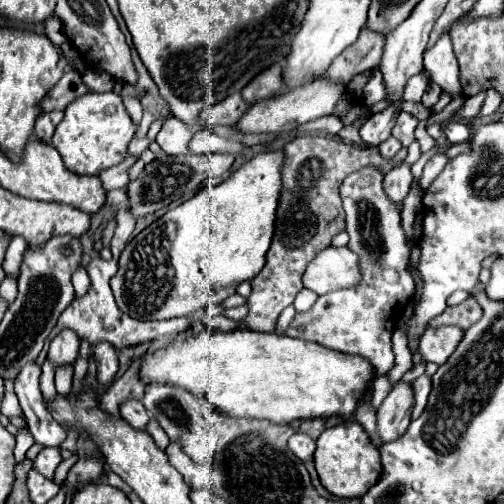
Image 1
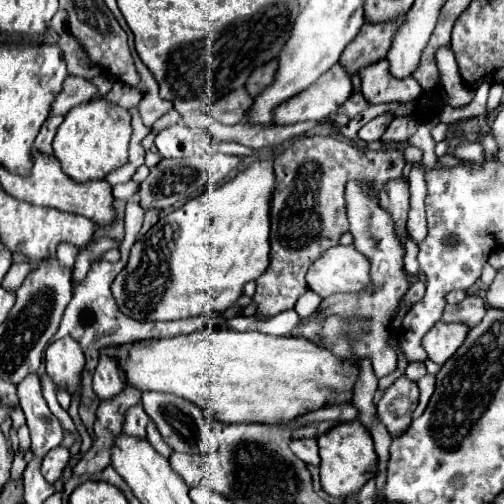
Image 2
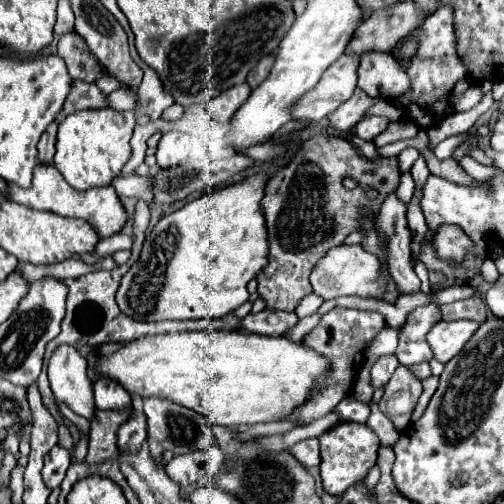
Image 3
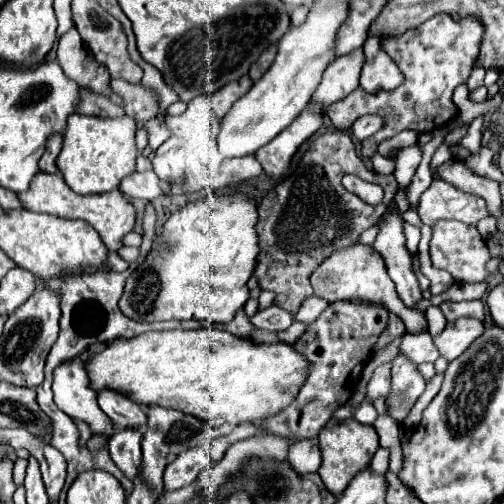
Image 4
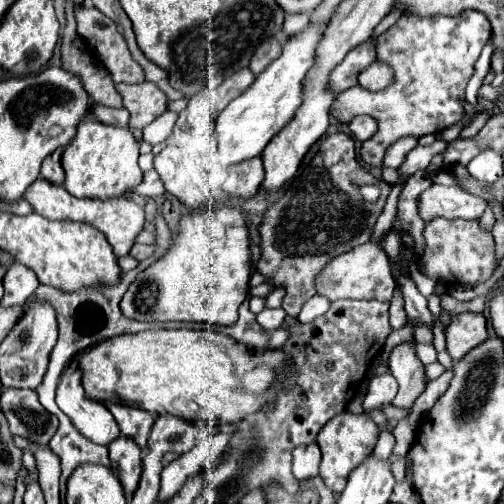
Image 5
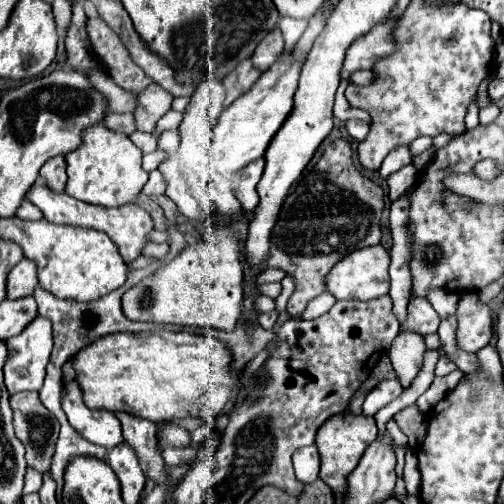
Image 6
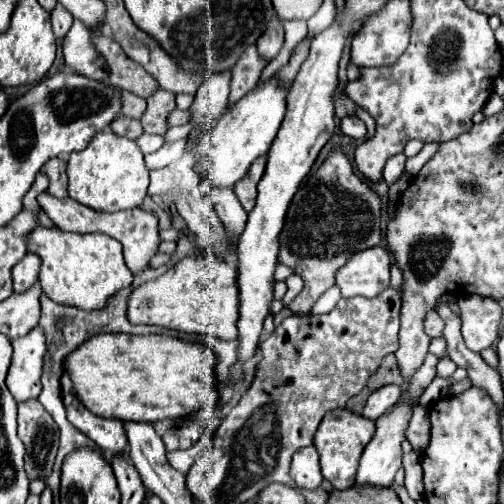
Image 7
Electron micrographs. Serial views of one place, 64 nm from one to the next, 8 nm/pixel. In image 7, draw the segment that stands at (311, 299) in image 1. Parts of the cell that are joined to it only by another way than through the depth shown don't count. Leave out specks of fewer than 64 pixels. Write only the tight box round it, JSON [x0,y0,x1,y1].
[310,286,342,314]

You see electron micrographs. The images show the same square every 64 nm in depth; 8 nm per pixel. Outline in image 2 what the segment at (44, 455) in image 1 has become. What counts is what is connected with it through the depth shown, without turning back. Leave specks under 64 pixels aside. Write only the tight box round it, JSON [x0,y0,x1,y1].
[40,446,70,484]

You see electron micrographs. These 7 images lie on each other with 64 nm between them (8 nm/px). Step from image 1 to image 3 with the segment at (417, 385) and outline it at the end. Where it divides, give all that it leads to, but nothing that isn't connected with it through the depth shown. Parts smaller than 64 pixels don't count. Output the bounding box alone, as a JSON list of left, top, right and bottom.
[410,376,440,422]

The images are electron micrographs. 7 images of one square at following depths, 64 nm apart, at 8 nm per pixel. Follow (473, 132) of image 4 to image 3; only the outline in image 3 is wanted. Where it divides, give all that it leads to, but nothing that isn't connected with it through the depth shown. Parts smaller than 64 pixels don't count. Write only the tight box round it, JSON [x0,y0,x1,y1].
[434,133,470,158]

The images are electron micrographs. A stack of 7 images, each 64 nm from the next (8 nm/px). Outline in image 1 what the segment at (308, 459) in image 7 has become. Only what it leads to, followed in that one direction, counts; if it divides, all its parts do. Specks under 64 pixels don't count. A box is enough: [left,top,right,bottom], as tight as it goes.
[288,432,316,462]

